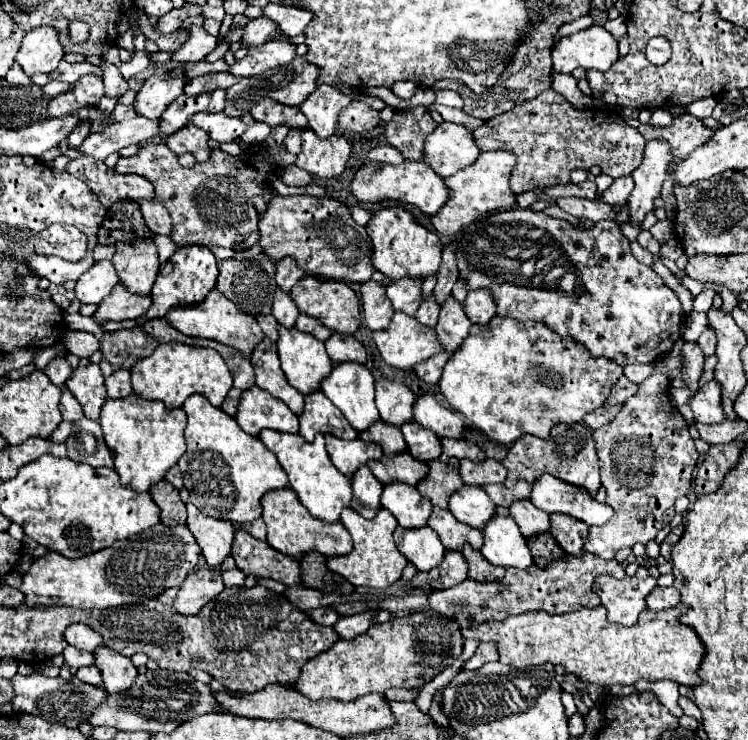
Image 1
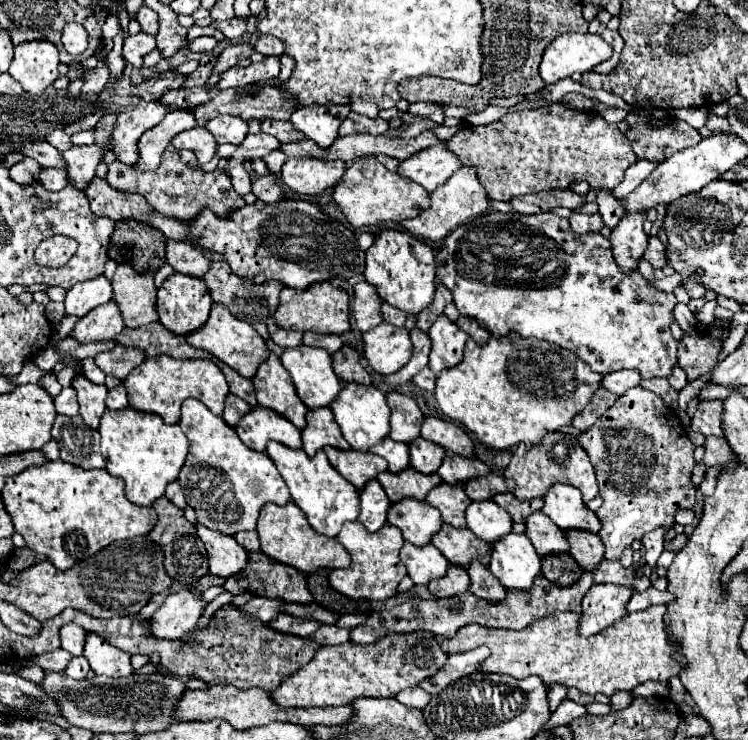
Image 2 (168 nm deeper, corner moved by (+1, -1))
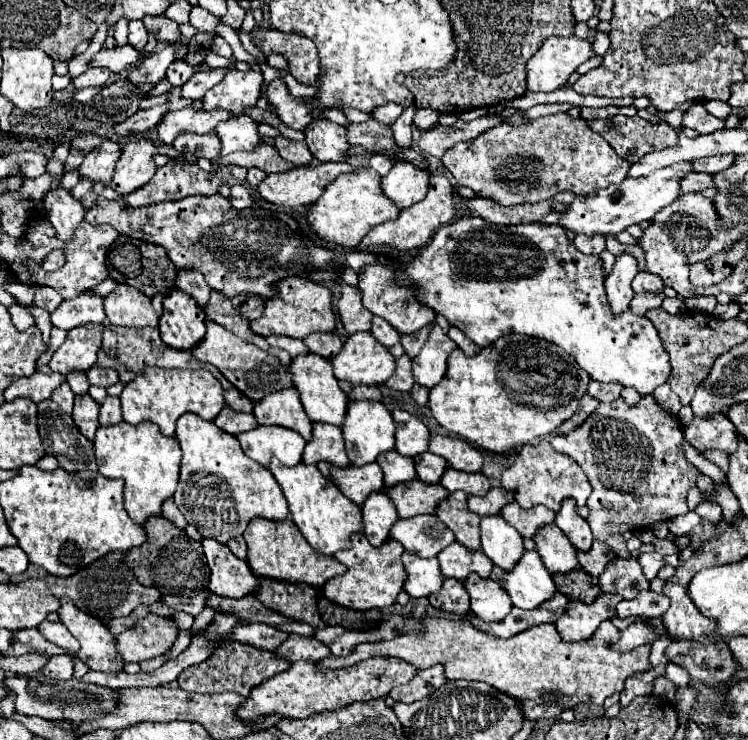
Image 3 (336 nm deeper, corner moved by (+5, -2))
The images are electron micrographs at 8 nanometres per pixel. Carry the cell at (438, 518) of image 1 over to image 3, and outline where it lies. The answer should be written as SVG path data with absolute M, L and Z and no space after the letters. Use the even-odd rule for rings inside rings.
M452 542L452 546L444 548L436 558L440 562L442 574L456 580L466 580L470 572L488 578L494 566L492 560L488 560L482 550L468 550L460 542Z

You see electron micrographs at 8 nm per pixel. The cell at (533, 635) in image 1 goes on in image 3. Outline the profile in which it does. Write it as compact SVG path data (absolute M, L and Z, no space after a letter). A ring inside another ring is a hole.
M426 618L424 620L426 632L424 634L402 634L394 640L386 642L374 642L374 644L358 644L354 652L348 658L336 658L328 656L322 660L320 666L326 668L340 668L340 666L352 666L366 658L374 656L396 656L402 658L416 668L424 670L434 664L444 662L446 664L446 678L448 680L480 680L496 690L504 690L508 696L516 696L524 704L524 714L530 718L534 716L534 708L526 700L536 700L534 694L546 694L538 696L548 700L548 694L574 694L578 692L578 702L594 702L604 704L604 700L612 694L620 694L624 690L626 678L646 672L652 668L650 664L650 644L638 646L630 652L612 650L612 642L620 640L620 630L610 622L602 622L602 626L596 630L596 634L584 642L562 642L558 630L554 624L540 624L530 630L524 630L512 638L496 638L488 636L480 630L476 630L466 620L448 620L448 618Z

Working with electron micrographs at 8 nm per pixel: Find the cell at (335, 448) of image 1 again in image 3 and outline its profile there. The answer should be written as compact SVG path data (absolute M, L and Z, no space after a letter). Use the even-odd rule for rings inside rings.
M318 462L318 470L332 478L334 484L338 484L338 488L354 502L354 504L362 504L370 492L378 492L384 486L384 474L380 470L380 466L376 462L366 464L366 466L346 466L346 468L338 468L332 466L330 462Z

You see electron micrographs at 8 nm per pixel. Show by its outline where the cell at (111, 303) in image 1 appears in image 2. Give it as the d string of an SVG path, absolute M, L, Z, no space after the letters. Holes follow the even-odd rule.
M110 301L108 305L92 309L92 313L84 315L76 327L72 329L70 337L76 339L80 345L90 341L112 341L120 335L124 327L124 321L120 317L120 311L116 309L116 303Z

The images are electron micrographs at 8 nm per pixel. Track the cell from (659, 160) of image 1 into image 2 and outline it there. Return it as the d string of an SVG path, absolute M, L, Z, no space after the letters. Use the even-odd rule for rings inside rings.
M628 213L628 217L622 217L618 227L610 235L614 259L616 265L620 265L622 273L636 271L646 251L648 235L642 229L644 219L646 219L644 213Z

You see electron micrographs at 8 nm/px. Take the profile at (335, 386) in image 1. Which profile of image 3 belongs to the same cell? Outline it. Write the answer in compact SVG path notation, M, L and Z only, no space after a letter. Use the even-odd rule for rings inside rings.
M350 402L348 414L344 418L342 434L346 440L346 452L350 458L350 464L364 466L376 460L380 452L394 450L394 422L392 414L382 402Z

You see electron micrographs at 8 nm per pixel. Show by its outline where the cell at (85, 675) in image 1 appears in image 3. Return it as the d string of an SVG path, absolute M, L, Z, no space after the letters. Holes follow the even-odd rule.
M60 654L60 656L52 656L48 660L48 664L44 666L42 674L48 678L56 678L56 680L70 680L74 676L74 660L70 654Z

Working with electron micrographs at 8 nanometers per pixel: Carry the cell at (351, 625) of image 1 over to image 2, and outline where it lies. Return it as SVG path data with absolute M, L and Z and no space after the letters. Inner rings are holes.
M322 625L308 639L318 645L342 645L348 641L348 629L338 629L336 625Z

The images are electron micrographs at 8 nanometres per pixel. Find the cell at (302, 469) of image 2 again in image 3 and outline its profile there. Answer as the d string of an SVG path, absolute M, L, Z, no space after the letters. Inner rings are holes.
M272 458L268 468L278 480L288 500L290 516L294 524L300 528L302 536L308 540L308 544L316 552L328 554L328 556L336 554L338 550L344 550L344 546L348 548L350 536L362 530L360 506L356 506L354 502L348 502L348 498L344 498L344 494L340 494L340 490L336 490L336 486L332 486L332 482L328 482L328 478L320 474L318 466L308 466L300 462L292 468L286 468L282 462L278 462L278 458Z

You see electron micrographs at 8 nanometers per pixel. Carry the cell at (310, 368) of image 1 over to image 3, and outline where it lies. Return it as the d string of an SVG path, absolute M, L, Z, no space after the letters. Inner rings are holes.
M310 352L300 358L294 358L288 368L292 370L292 382L294 382L296 390L300 392L300 400L302 400L302 406L304 406L308 418L312 422L328 422L334 426L342 426L346 408L348 408L348 398L340 390L328 358L318 358L318 354Z

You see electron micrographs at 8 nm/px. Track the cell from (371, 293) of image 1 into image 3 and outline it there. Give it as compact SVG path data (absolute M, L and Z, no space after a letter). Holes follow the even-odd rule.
M342 286L342 298L338 300L338 314L342 318L342 324L348 334L354 332L366 332L368 326L372 326L372 312L364 308L360 288L356 286Z

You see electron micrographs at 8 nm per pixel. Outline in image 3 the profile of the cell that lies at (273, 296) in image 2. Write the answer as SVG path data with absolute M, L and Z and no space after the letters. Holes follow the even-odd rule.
M248 298L246 304L242 304L242 316L250 318L250 320L256 320L260 314L264 312L264 300L262 298Z

